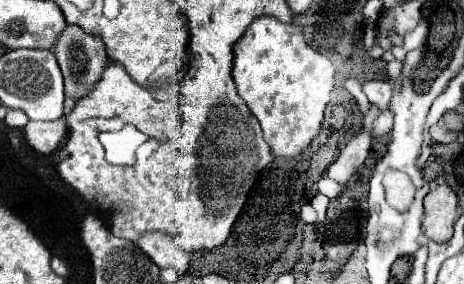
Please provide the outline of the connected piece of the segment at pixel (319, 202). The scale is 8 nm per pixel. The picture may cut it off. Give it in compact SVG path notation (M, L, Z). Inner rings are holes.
M318 194L316 196L320 196L320 197L318 197L320 199L316 199L316 200L314 199L313 203L312 203L312 206L317 211L317 214L319 216L318 218L320 218L316 222L316 225L317 226L322 226L323 224L320 224L320 223L323 223L323 221L326 220L326 213L327 213L329 198L324 196L324 195L321 195L321 194Z

